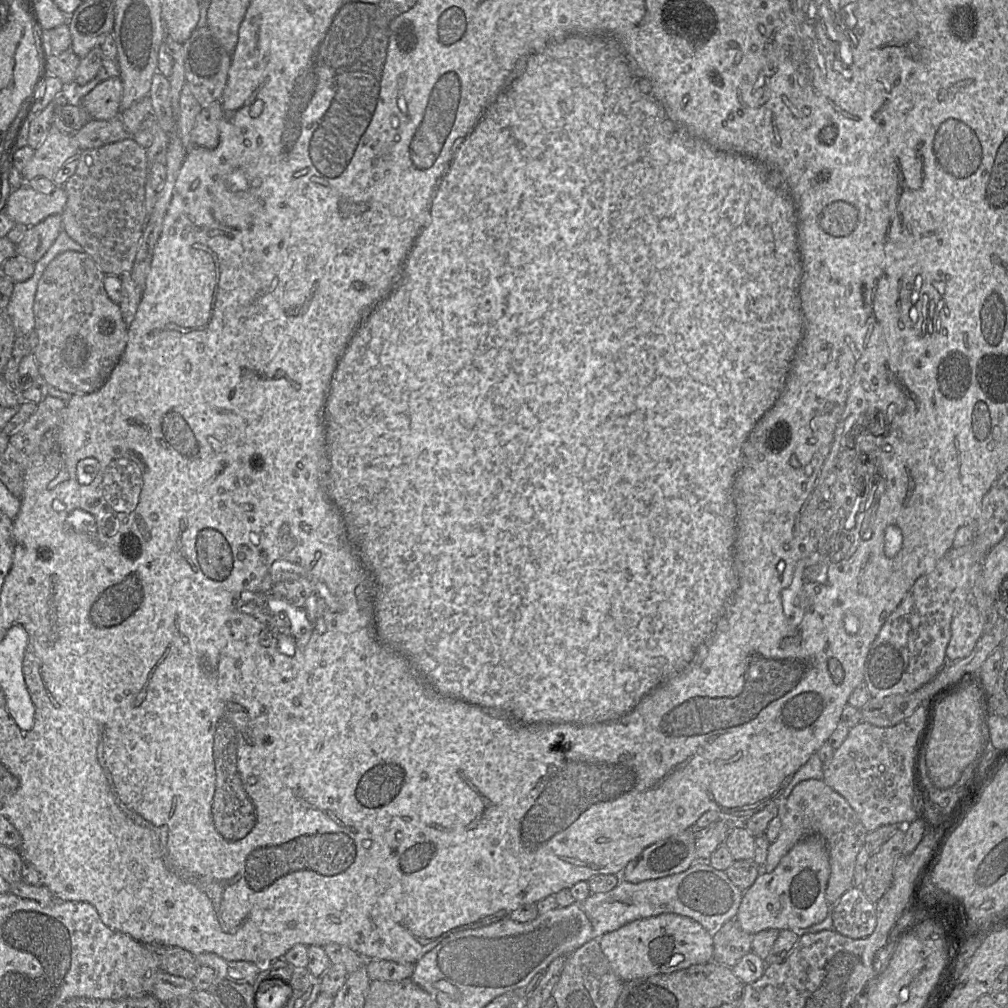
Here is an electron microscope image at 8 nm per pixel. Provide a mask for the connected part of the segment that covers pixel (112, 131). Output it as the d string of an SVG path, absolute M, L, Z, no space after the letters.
M120 117L111 120L91 119L73 135L80 150L98 148L121 141L127 136Z

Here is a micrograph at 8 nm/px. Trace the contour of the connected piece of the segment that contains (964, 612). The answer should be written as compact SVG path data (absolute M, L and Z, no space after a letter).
M968 601L951 622L951 637L946 649L948 661L967 657L984 633L983 617L972 601Z

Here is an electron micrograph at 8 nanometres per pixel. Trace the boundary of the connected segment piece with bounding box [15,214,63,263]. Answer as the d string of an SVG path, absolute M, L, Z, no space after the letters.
M60 214L50 215L40 223L27 227L15 246L15 254L37 262L51 247L63 230Z

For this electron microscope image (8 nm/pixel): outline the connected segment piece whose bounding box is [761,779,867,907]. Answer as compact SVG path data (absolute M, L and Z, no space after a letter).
M807 779L798 783L789 797L777 802L781 828L777 839L770 844L761 873L771 873L790 849L805 837L820 836L828 849L830 876L826 888L826 900L834 906L841 896L854 887L853 877L859 851L864 846L867 831L847 800L823 780Z

